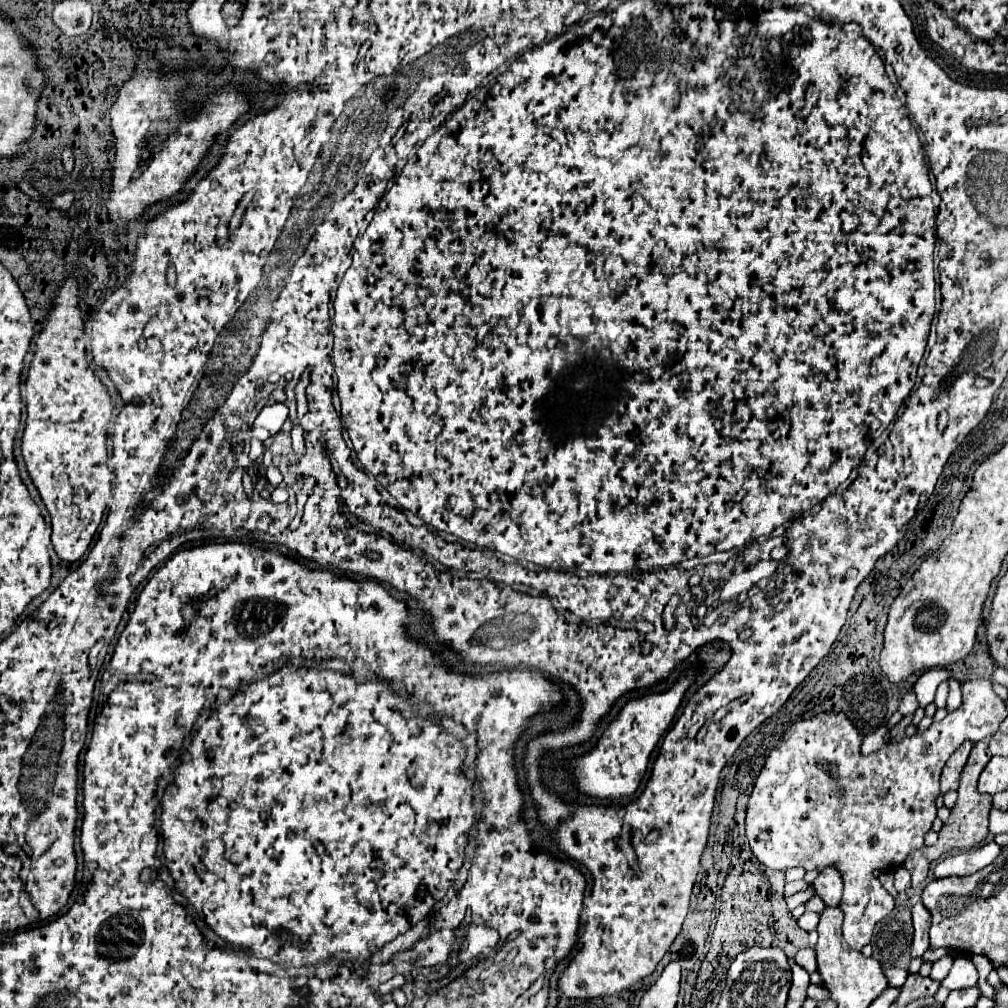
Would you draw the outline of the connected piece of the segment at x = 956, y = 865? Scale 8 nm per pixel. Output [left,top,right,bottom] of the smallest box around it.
[934,841,1000,877]

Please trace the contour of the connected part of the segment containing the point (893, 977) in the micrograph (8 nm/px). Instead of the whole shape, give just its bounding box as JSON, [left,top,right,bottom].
[884,967,908,988]

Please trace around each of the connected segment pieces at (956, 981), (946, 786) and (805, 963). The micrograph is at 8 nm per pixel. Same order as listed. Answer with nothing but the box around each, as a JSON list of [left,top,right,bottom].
[[940,955,978,991],[936,743,972,807],[794,947,816,973]]

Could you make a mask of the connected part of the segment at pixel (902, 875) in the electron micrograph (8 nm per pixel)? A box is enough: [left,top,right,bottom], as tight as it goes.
[894,867,910,893]

